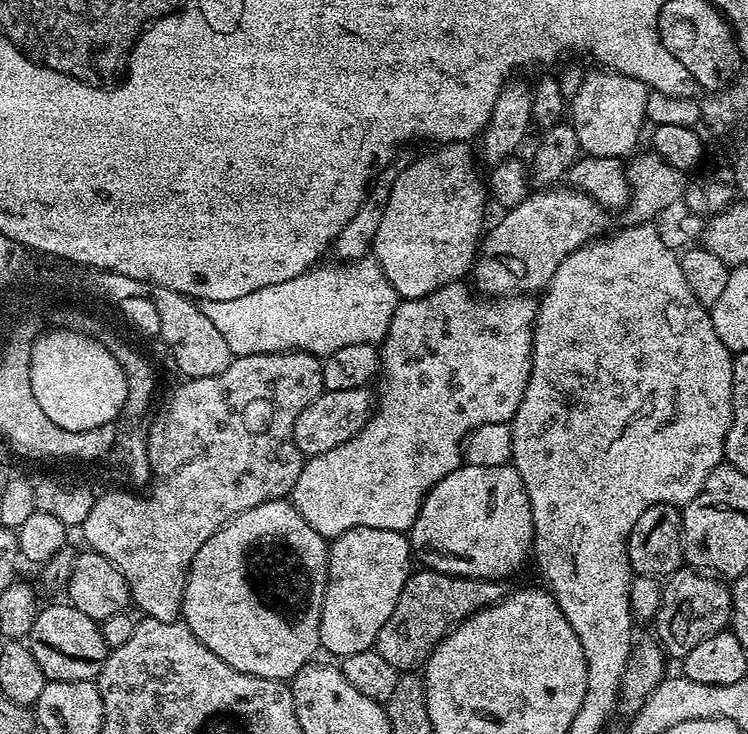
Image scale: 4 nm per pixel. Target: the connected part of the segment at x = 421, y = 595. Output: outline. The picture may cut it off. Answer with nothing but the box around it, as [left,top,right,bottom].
[375,570,506,670]

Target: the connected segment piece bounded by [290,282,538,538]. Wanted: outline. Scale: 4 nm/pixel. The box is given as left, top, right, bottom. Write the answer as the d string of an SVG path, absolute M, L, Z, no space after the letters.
M464 282L443 284L438 290L417 300L401 299L397 303L390 318L390 326L378 348L380 354L378 365L380 396L378 392L374 411L368 417L366 426L362 426L362 430L358 430L358 434L354 434L349 440L342 442L342 446L338 446L334 450L326 450L326 454L309 456L305 459L304 469L302 474L298 474L298 482L294 482L294 490L290 499L292 505L298 510L298 514L302 514L302 518L306 518L306 522L310 522L310 526L314 526L314 530L318 530L318 534L322 534L326 538L335 538L351 528L373 528L374 530L394 530L407 533L411 529L412 523L416 521L424 495L442 478L446 478L446 474L461 467L462 445L465 438L483 424L509 423L518 410L518 406L526 394L526 386L532 369L532 325L536 323L537 301L528 294L501 294L498 296L471 294L472 296L468 296L469 285L465 284Z

